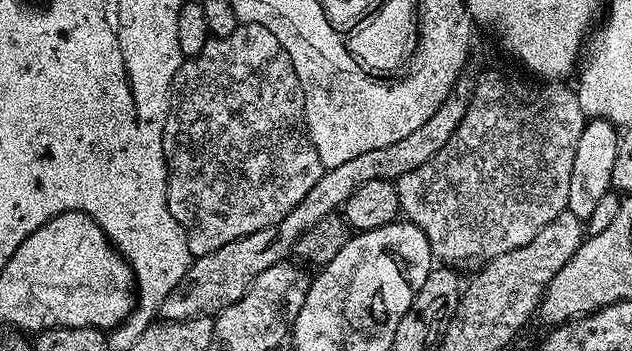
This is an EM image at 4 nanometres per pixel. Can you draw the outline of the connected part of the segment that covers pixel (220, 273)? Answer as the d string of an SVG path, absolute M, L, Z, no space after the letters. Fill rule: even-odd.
M467 80L465 84L455 84L440 110L436 110L436 114L432 114L432 118L428 118L424 126L412 130L408 138L400 138L400 142L392 146L379 146L377 150L370 148L365 154L351 158L340 166L325 169L316 186L312 186L312 190L308 190L308 194L304 194L304 198L300 198L300 202L296 202L296 206L288 210L288 214L276 226L276 232L274 228L265 228L247 236L236 236L219 243L222 245L215 252L206 252L199 260L197 257L184 274L184 278L176 282L176 290L172 290L168 298L164 298L158 316L162 320L194 320L198 316L217 316L225 308L232 306L232 302L244 298L250 283L260 274L264 274L268 266L283 263L291 255L300 234L316 226L320 218L335 215L336 210L345 205L347 198L356 190L360 190L360 186L364 186L364 182L397 182L404 174L408 174L408 170L424 166L424 162L433 158L447 144L448 138L452 138L456 126L460 126L470 104L471 93L466 91L469 82L470 80ZM277 232L278 236L274 236Z

